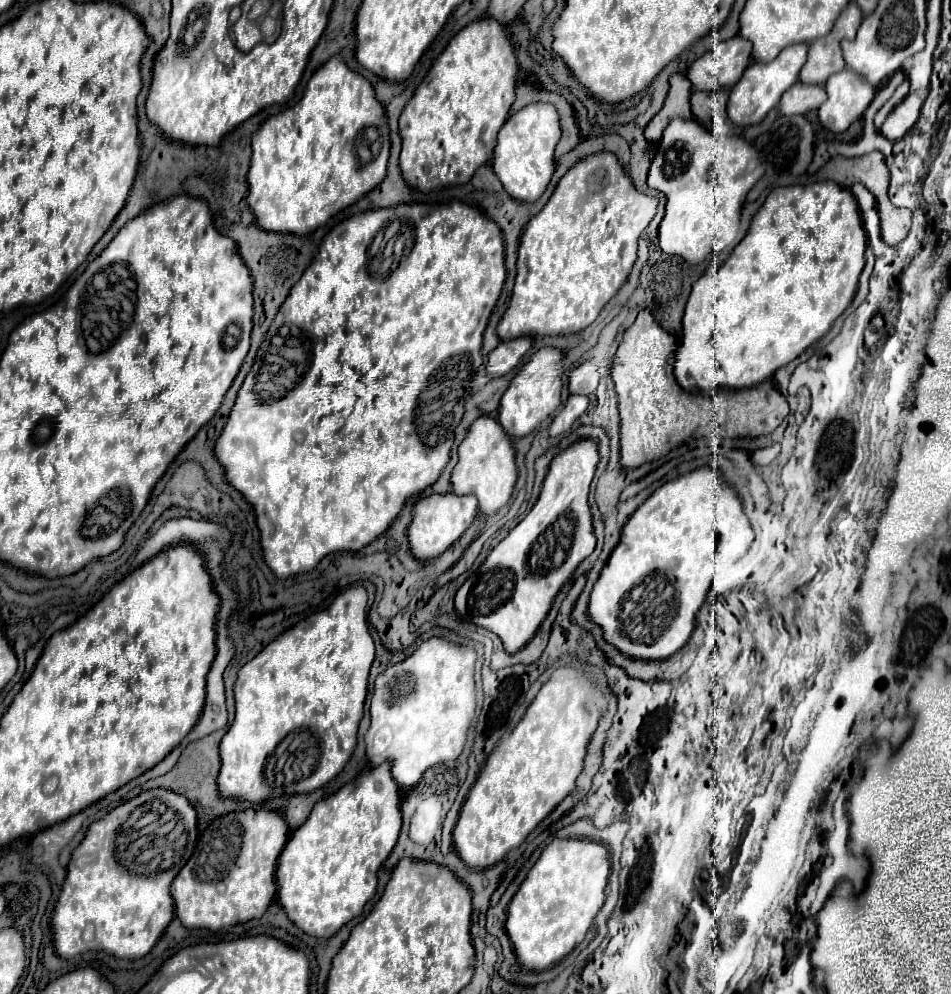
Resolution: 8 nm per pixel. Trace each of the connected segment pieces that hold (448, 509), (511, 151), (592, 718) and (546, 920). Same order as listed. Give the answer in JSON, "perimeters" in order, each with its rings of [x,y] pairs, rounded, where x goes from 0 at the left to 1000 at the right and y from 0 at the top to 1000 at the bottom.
{"perimeters":[[[[476,495],[472,497],[453,497],[449,501],[443,501],[434,515],[434,525],[428,533],[432,555],[438,563],[455,563],[464,559],[499,523],[502,517],[502,501],[499,499],[481,499]]],[[[556,105],[535,117],[523,137],[518,171],[531,193],[550,203],[563,203],[575,189],[584,171],[584,147],[588,143],[588,115],[579,105]]],[[[598,670],[584,674],[554,712],[546,730],[512,763],[485,813],[476,835],[476,849],[491,871],[506,875],[527,867],[605,793],[617,748],[636,710],[638,706],[628,690],[611,674]]],[[[584,843],[556,875],[533,918],[533,940],[542,956],[539,978],[569,978],[590,968],[617,940],[636,907],[640,857],[634,849],[615,843]]]]}

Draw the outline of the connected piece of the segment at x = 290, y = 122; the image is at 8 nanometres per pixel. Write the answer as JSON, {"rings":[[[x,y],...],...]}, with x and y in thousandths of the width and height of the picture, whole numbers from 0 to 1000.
{"rings":[[[350,56],[327,76],[317,103],[291,117],[285,117],[266,135],[264,147],[266,157],[260,175],[260,203],[272,229],[281,233],[321,237],[340,227],[350,215],[390,193],[405,179],[409,161],[407,117],[403,107],[394,101],[390,85],[382,76],[367,70],[356,56]]]}

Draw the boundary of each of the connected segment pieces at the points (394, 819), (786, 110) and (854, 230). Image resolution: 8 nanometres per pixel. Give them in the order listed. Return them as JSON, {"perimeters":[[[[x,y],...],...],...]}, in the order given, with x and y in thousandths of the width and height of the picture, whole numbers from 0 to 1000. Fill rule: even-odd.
{"perimeters":[[[[405,767],[329,811],[325,825],[314,831],[300,849],[289,875],[291,903],[302,918],[302,924],[312,934],[333,944],[348,944],[359,932],[382,918],[382,911],[394,899],[396,875],[407,865],[417,847],[422,835],[420,809],[420,791],[411,781],[411,771]]],[[[834,85],[819,101],[819,113],[825,117],[846,115],[851,111],[861,109],[870,99],[865,87],[849,87],[849,85]]],[[[861,183],[861,185],[851,185],[851,187],[825,187],[825,189],[813,191],[807,197],[807,201],[802,203],[802,207],[798,209],[798,213],[792,217],[785,237],[773,247],[769,258],[750,276],[741,276],[729,286],[727,298],[720,308],[720,318],[718,318],[716,348],[712,350],[712,356],[710,356],[710,378],[712,378],[714,386],[720,392],[750,397],[755,388],[783,390],[783,388],[794,388],[798,384],[804,384],[807,380],[811,380],[815,376],[815,372],[819,372],[821,368],[836,362],[846,350],[851,350],[855,344],[859,344],[863,338],[868,338],[874,332],[876,324],[889,314],[889,310],[897,302],[901,284],[903,284],[903,276],[910,268],[910,245],[912,245],[912,237],[910,237],[905,215],[903,215],[903,209],[899,207],[899,199],[897,199],[895,191],[891,191],[878,183]]]]}

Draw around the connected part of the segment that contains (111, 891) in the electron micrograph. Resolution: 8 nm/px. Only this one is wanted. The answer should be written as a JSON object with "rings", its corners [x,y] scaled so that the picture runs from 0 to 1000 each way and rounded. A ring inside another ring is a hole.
{"rings":[[[163,793],[125,809],[106,825],[98,827],[87,847],[77,855],[66,895],[54,924],[56,950],[64,964],[77,964],[89,956],[110,956],[121,964],[146,966],[157,960],[171,936],[182,924],[182,903],[178,891],[195,867],[201,863],[207,847],[207,819],[197,803]]]}

